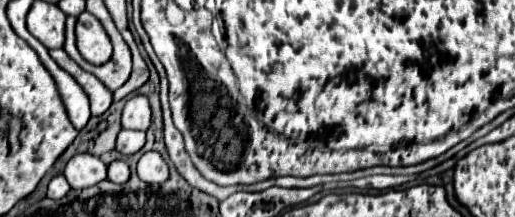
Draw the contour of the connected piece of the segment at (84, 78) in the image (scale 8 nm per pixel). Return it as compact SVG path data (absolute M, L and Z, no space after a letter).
M53 49L49 53L59 63L59 67L63 67L83 87L83 91L87 93L87 97L91 101L91 113L93 115L103 115L109 109L111 101L113 101L113 93L95 75L83 71L63 49Z

